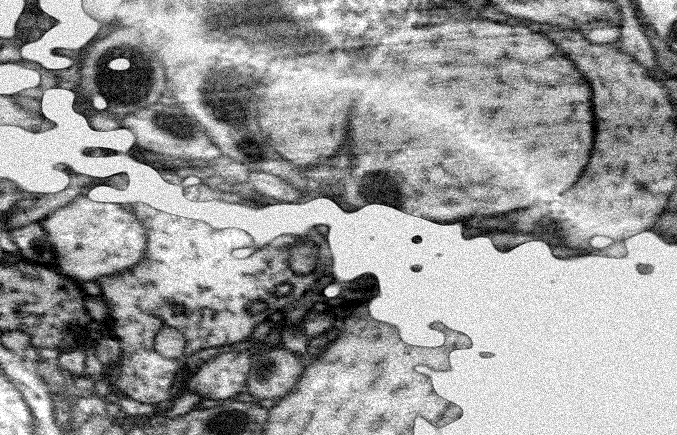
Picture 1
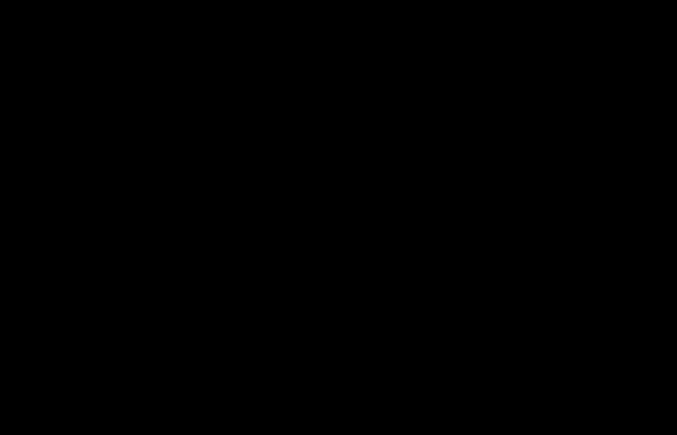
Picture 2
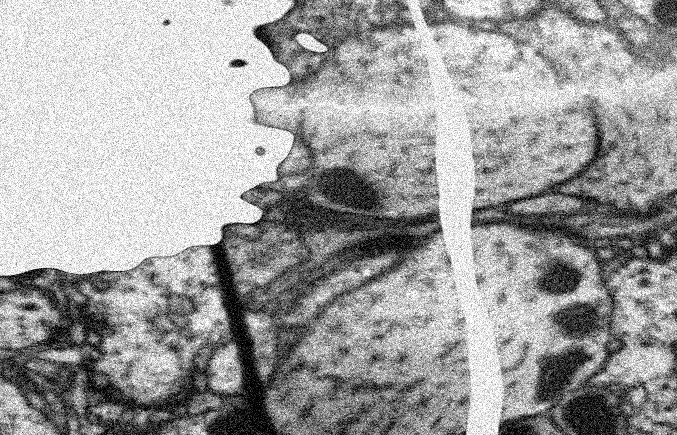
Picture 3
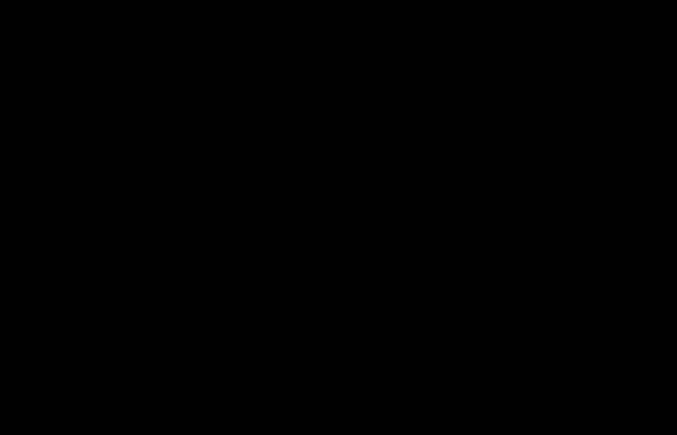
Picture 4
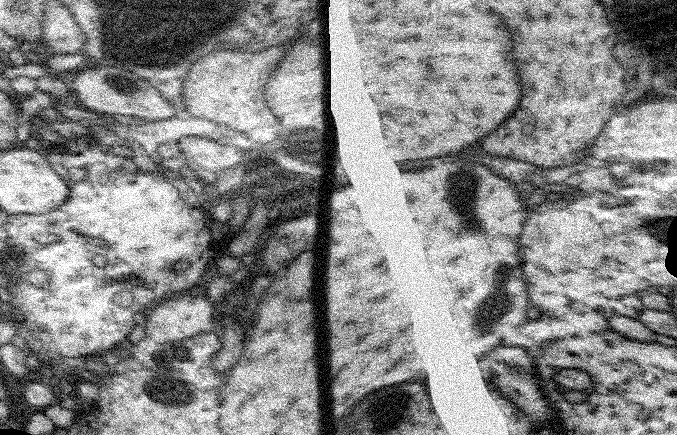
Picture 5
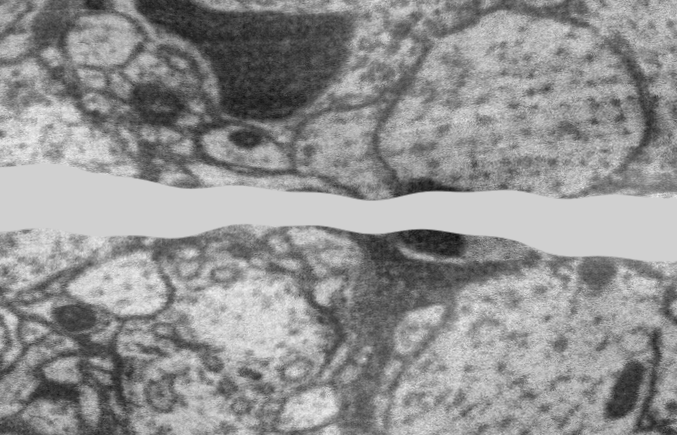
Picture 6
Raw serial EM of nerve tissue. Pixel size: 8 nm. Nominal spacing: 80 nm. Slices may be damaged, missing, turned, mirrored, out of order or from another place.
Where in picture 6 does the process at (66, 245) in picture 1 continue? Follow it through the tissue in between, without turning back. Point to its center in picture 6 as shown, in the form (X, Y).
(130, 286)

